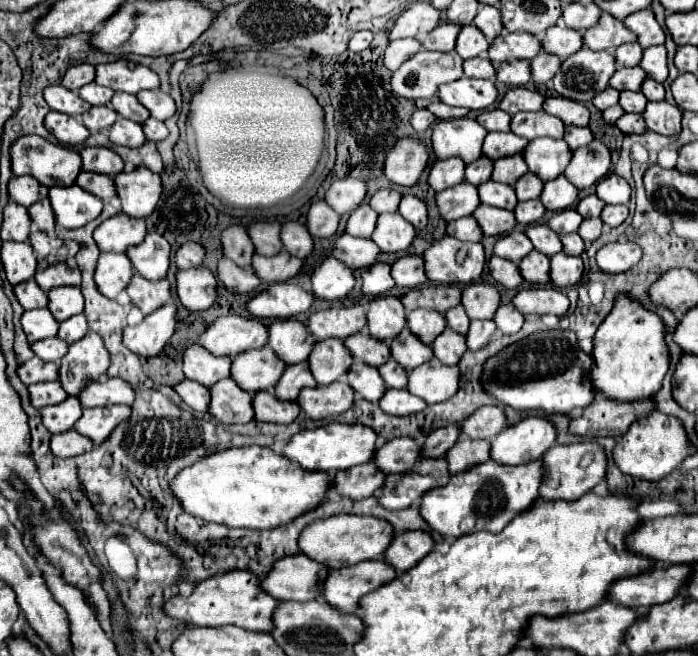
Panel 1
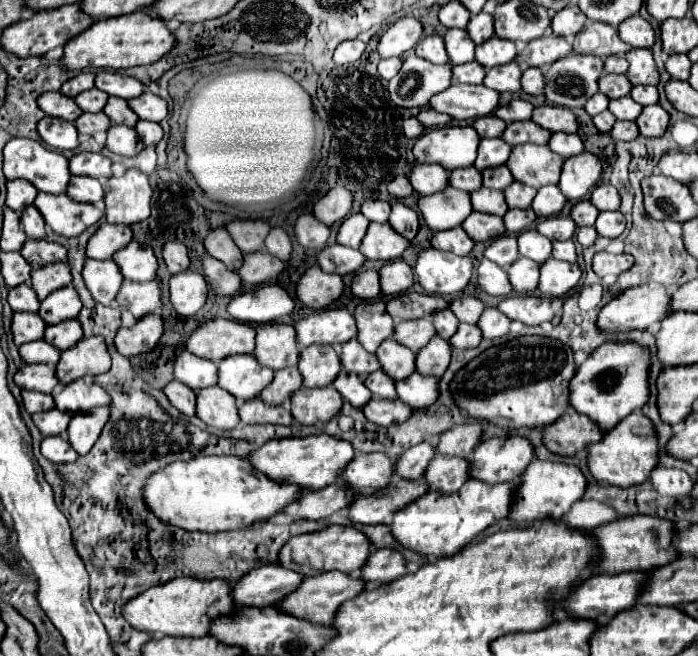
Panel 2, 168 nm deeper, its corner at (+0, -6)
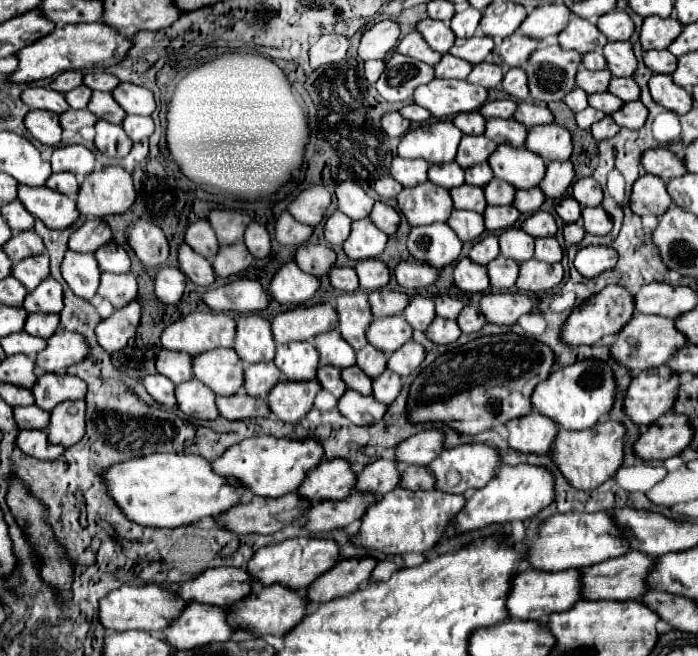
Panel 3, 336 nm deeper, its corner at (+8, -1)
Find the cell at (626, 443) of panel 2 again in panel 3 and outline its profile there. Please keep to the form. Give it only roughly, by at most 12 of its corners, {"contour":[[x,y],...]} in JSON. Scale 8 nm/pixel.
{"contour":[[602,419],[560,429],[550,457],[576,489],[622,465],[626,427]]}

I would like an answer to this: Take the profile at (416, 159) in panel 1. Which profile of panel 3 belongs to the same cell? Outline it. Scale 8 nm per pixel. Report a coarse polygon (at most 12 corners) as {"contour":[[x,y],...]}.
{"contour":[[384,175],[374,189],[382,199],[394,199],[402,191],[394,177]]}

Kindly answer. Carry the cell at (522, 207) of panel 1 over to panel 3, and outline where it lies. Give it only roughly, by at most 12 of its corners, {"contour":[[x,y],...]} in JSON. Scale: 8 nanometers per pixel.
{"contour":[[512,205],[486,207],[488,231],[502,231],[518,221],[520,213]]}

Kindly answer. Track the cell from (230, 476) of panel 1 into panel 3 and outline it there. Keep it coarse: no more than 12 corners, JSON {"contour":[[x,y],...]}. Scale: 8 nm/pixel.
{"contour":[[153,453],[102,473],[126,519],[180,527],[240,503],[200,455]]}

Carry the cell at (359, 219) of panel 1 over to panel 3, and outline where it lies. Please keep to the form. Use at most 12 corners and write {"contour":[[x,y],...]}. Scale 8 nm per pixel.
{"contour":[[334,211],[324,225],[330,245],[342,245],[352,219]]}

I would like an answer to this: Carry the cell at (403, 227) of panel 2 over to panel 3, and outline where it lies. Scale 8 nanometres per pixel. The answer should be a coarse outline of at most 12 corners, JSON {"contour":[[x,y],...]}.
{"contour":[[374,203],[368,219],[386,235],[394,235],[400,223],[398,211]]}

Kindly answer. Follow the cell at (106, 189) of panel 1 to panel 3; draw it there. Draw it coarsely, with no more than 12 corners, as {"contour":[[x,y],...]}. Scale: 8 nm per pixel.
{"contour":[[54,173],[46,187],[64,195],[76,195],[80,189],[76,175]]}

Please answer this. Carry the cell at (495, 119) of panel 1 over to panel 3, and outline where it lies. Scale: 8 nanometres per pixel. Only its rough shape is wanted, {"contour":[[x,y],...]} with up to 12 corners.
{"contour":[[478,111],[452,121],[464,135],[482,135],[486,119]]}

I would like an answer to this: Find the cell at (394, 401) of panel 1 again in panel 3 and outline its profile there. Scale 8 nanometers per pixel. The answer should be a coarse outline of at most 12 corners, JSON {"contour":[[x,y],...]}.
{"contour":[[348,389],[338,411],[354,425],[378,423],[388,407]]}

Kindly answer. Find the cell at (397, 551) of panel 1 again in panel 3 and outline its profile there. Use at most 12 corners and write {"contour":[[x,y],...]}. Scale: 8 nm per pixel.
{"contour":[[376,559],[338,561],[306,591],[308,603],[350,595],[368,581]]}

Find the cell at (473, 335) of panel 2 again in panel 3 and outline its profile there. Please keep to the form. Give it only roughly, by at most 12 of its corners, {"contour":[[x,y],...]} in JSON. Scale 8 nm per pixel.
{"contour":[[436,317],[426,337],[448,345],[460,337],[456,321]]}

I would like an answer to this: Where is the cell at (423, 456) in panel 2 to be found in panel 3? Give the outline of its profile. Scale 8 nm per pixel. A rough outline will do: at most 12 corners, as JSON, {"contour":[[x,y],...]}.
{"contour":[[394,461],[362,469],[354,489],[382,497],[400,483]]}

